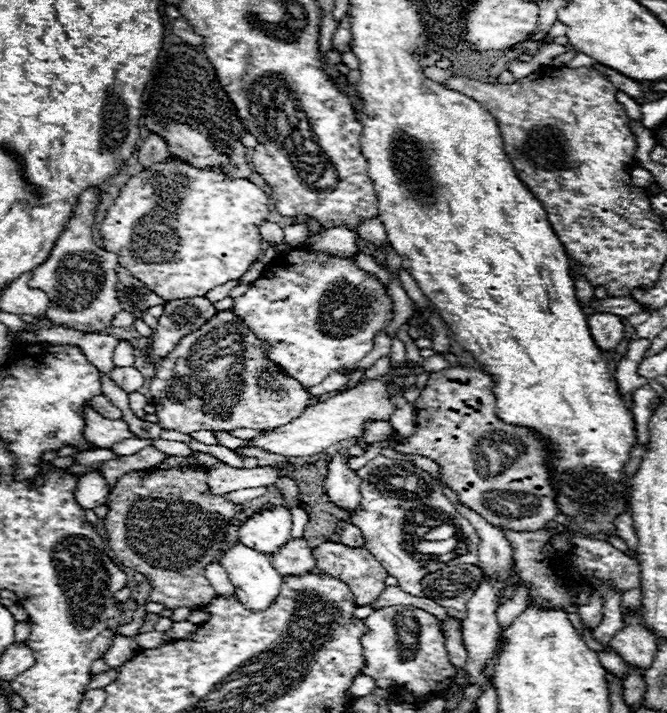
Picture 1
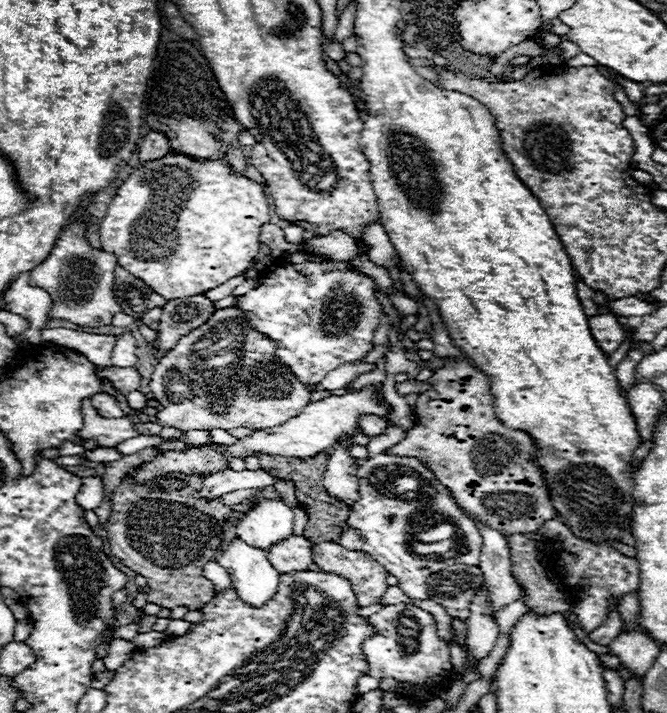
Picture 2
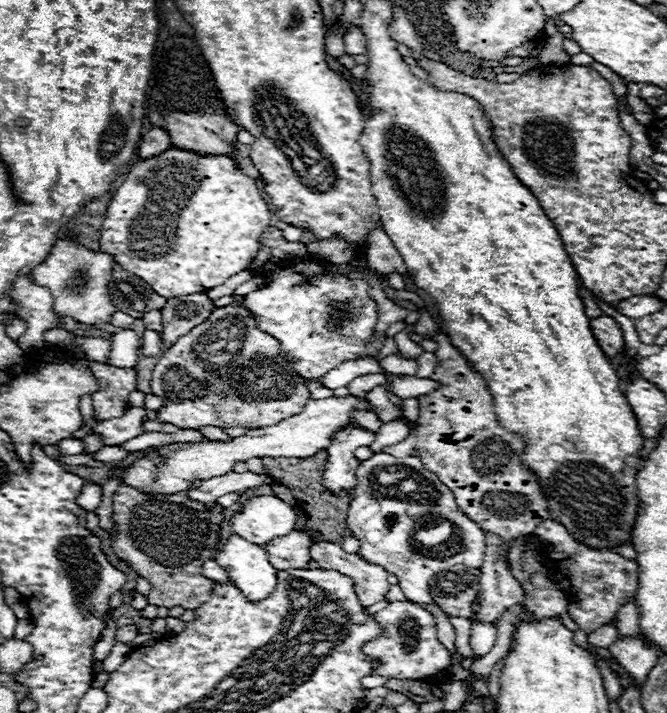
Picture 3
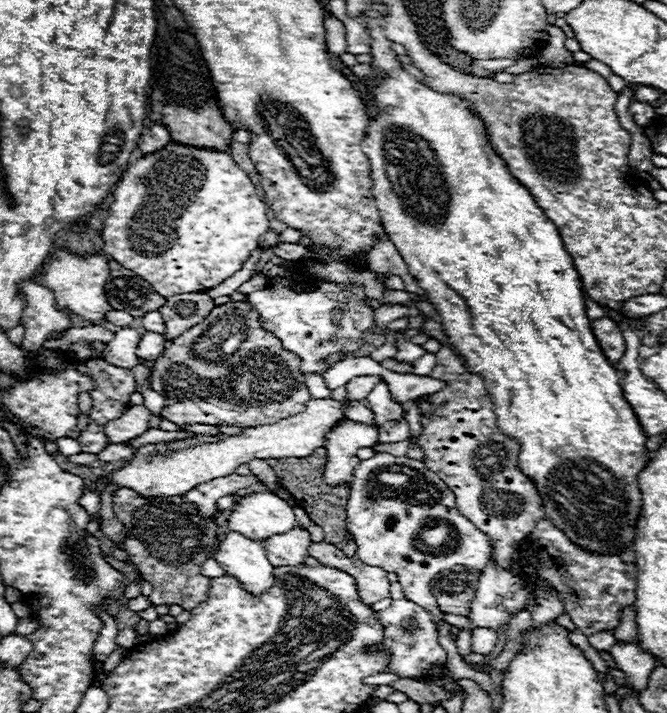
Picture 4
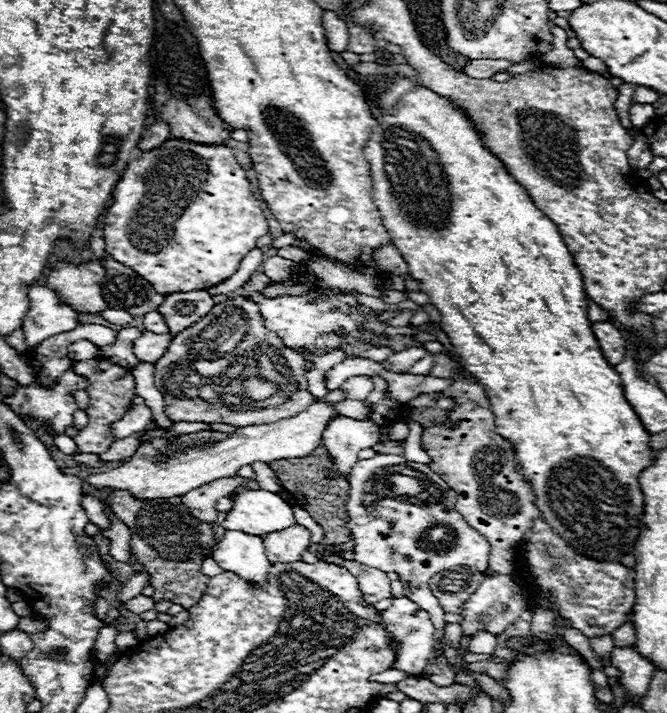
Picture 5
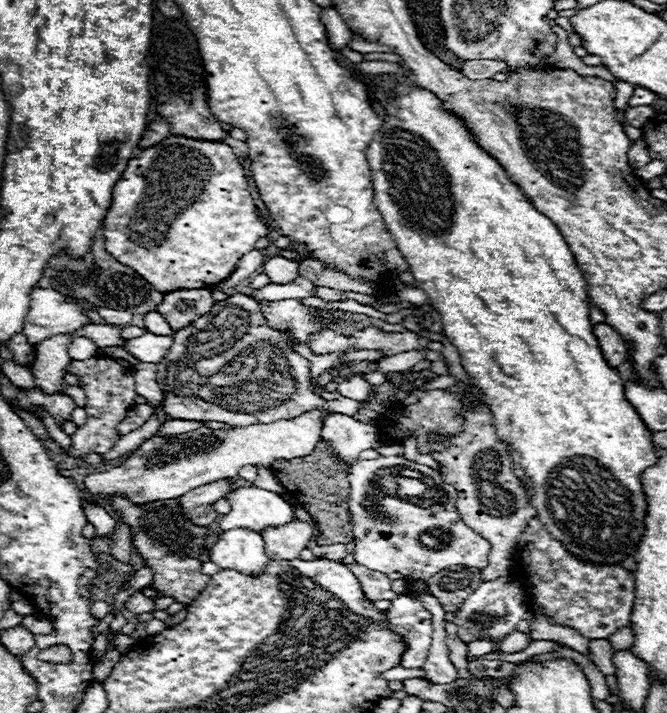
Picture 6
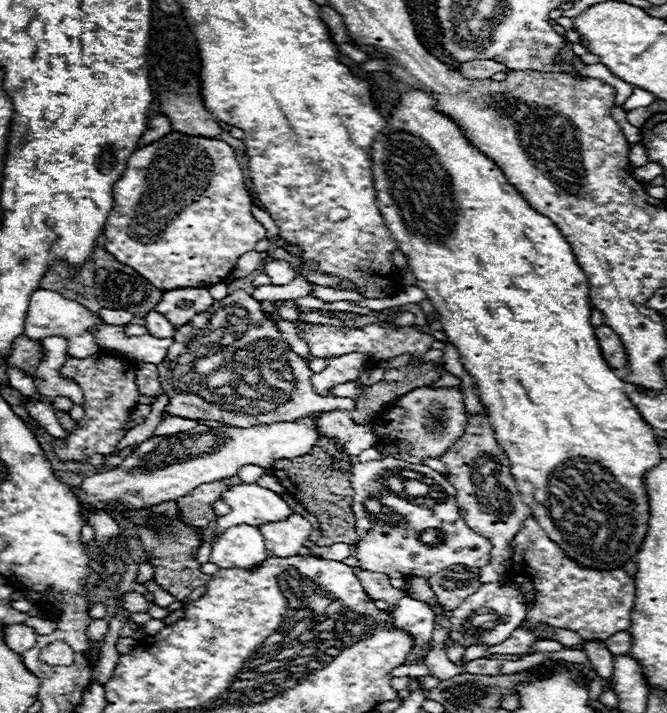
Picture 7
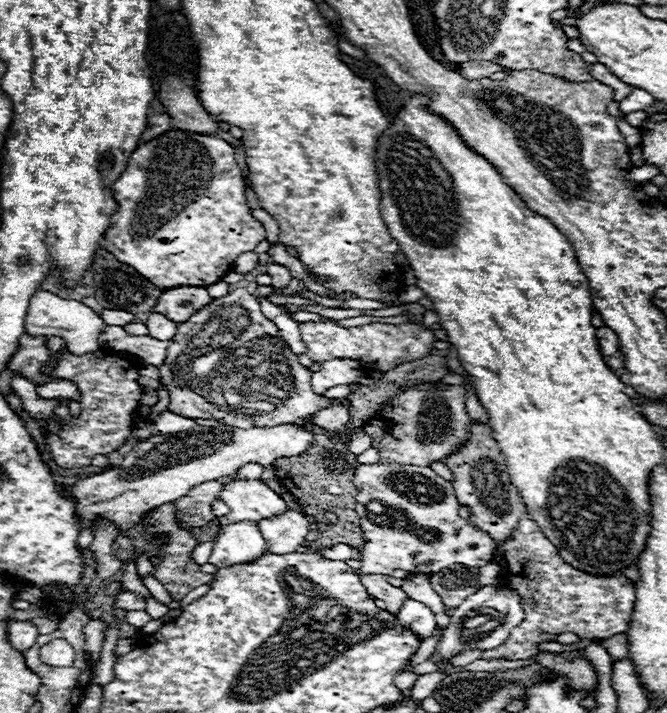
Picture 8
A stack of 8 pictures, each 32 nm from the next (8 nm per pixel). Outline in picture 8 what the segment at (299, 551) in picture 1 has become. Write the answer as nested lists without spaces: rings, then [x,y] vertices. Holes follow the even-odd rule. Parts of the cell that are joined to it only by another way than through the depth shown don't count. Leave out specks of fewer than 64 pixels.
[[[290,510],[284,516],[272,520],[262,520],[258,524],[266,540],[266,552],[280,556],[296,552],[306,542],[306,536],[310,532],[308,526],[310,522],[306,520],[306,516],[296,510]]]

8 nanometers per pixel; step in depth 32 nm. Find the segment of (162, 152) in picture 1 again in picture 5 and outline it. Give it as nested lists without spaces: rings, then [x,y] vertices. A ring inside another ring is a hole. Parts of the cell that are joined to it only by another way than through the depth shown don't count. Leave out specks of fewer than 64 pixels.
[[[156,122],[156,124],[148,126],[148,128],[142,132],[142,138],[140,138],[138,148],[140,148],[142,152],[150,152],[150,150],[162,146],[168,138],[170,138],[170,128],[168,128],[168,124]]]

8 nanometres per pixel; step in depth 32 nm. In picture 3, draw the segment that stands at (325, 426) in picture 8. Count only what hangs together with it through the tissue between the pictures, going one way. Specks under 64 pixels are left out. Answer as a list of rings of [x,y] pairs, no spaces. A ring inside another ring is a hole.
[[[356,426],[344,432],[338,432],[334,442],[328,446],[328,462],[326,462],[326,470],[322,476],[324,486],[332,492],[348,492],[348,496],[352,496],[352,490],[356,488],[356,468],[358,468],[358,460],[354,458],[352,450],[356,446],[370,446],[370,442],[374,440],[374,434],[366,432],[364,428]]]

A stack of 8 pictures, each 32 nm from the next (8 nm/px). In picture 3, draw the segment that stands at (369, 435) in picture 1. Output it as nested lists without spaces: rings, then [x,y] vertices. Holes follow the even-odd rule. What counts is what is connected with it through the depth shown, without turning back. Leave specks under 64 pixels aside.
[[[358,410],[358,412],[354,414],[354,420],[356,420],[360,426],[364,426],[366,430],[374,432],[374,434],[378,434],[378,430],[384,426],[384,422],[378,420],[378,416],[376,416],[374,412],[366,412],[366,410]]]

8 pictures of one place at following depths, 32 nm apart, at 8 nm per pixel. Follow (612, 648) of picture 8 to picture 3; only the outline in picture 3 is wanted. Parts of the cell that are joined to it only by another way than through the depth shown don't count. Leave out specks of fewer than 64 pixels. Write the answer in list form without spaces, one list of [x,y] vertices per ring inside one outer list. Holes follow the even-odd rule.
[[[626,600],[618,610],[618,636],[630,636],[638,632],[638,606],[636,600]]]

